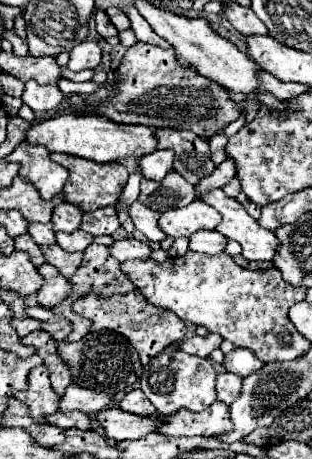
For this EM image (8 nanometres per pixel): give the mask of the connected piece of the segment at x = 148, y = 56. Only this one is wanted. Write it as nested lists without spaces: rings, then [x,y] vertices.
[[[137,42],[125,52],[117,70],[119,70],[119,76],[117,76],[119,94],[107,98],[95,110],[97,114],[107,116],[109,120],[123,122],[123,124],[143,124],[143,126],[151,126],[151,128],[171,126],[171,128],[191,130],[201,136],[213,136],[219,128],[223,128],[225,124],[233,122],[239,116],[237,104],[233,104],[233,100],[229,100],[225,88],[213,80],[205,80],[205,76],[193,72],[193,68],[183,68],[173,50],[163,50],[159,46]]]

